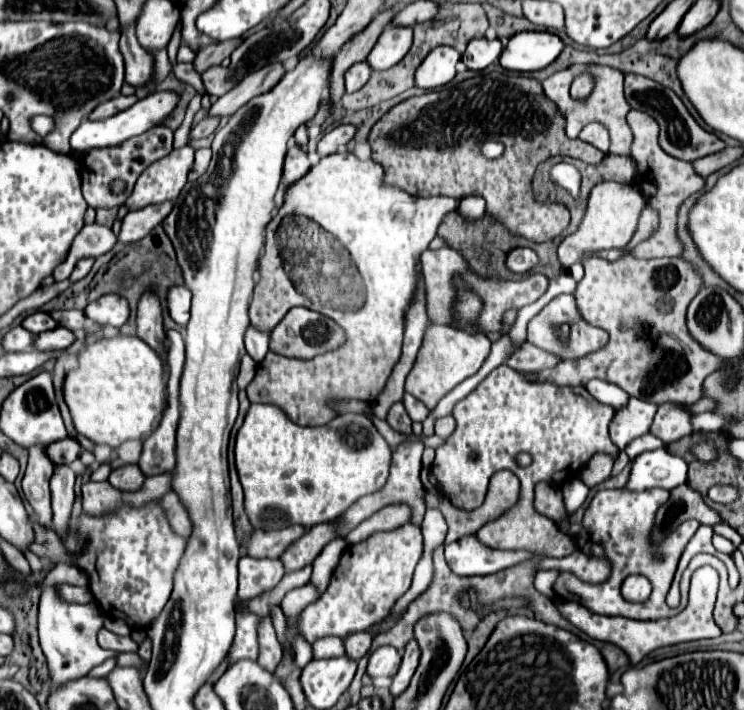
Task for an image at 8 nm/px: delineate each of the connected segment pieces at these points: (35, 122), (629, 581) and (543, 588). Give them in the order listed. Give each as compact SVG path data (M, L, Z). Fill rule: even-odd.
M33 116L33 118L31 118L31 128L43 138L43 136L47 136L47 134L51 132L53 120L51 120L49 116Z
M629 576L621 586L621 594L631 602L645 602L645 598L649 598L649 592L651 584L645 576Z
M541 570L541 572L537 572L537 574L535 574L535 588L537 588L541 594L553 598L553 596L555 596L555 594L553 594L553 580L557 578L557 574L559 574L559 572L555 572L555 570Z

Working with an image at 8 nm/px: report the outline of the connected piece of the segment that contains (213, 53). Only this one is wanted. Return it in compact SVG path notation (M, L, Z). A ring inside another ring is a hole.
M241 38L223 42L223 44L213 44L213 46L203 48L203 50L197 54L195 62L193 62L195 70L197 70L199 74L203 74L205 70L209 70L209 68L213 68L213 66L219 66L219 64L223 62L223 58L229 58L231 50L237 48L239 44L241 44Z

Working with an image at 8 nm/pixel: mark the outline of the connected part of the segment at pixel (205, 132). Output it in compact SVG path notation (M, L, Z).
M207 118L207 120L201 120L197 126L193 126L193 130L189 132L189 140L199 140L199 138L207 138L215 132L219 124L219 118Z

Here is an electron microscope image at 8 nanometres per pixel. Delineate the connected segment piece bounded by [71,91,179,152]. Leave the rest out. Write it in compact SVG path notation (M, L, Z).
M155 91L153 94L147 95L145 98L138 100L133 106L119 112L107 120L85 120L81 122L79 130L73 132L71 136L71 148L77 152L85 152L89 148L97 148L97 146L115 146L121 144L137 134L143 134L145 130L149 130L153 126L157 126L173 108L176 107L179 97L172 91Z

